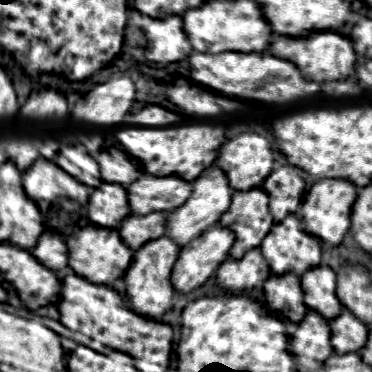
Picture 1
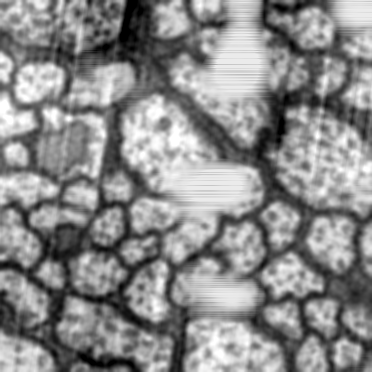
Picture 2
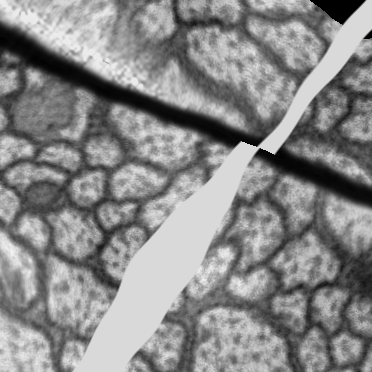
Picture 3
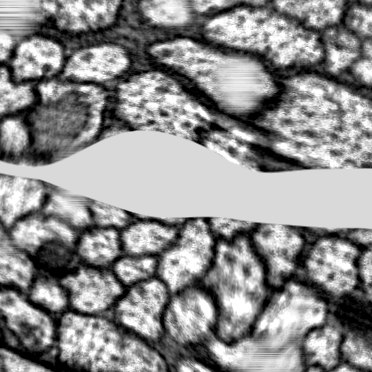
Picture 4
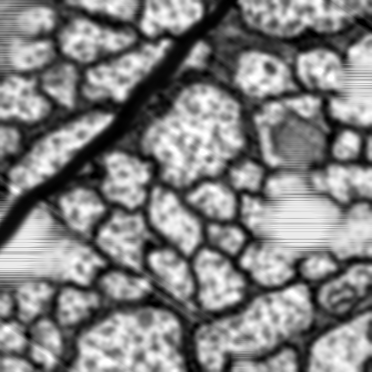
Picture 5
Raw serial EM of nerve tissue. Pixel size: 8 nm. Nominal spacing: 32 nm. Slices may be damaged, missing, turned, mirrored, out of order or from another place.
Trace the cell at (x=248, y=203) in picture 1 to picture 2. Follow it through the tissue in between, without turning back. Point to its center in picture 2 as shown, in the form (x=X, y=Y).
(x=241, y=245)

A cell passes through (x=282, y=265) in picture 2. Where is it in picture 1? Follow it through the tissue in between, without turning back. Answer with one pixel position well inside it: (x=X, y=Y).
(x=284, y=245)

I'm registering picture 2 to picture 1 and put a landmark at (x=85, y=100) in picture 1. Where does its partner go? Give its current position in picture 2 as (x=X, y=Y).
(x=86, y=74)

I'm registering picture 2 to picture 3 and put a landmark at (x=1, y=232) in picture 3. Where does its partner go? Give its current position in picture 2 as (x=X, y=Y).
(x=17, y=275)

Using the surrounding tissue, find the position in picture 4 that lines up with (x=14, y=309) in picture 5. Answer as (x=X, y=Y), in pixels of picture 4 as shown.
(x=339, y=354)

